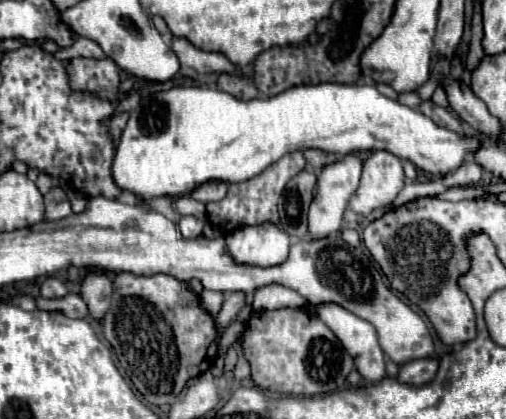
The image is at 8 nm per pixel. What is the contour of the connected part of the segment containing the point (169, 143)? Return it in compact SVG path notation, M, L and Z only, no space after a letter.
M375 85L297 86L267 100L257 98L249 102L237 100L231 94L209 86L179 86L155 92L131 110L129 122L121 134L121 144L117 144L115 150L113 180L121 190L127 190L149 204L153 198L189 196L197 186L211 180L227 184L247 182L249 178L261 174L269 164L277 162L285 152L303 148L319 148L343 156L361 150L389 150L399 158L411 160L423 172L447 174L453 172L469 156L469 152L477 150L477 146L479 142L475 138L459 138L455 132L437 126L419 110L411 110L397 100L383 96Z

